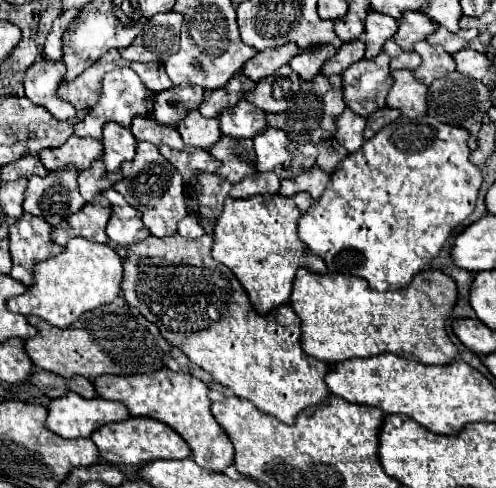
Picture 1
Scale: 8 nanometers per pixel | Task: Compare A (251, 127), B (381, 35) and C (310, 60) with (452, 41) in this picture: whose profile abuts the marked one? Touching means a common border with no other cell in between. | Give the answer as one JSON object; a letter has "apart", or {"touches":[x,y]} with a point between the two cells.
{"A":"apart","B":"apart","C":"apart"}

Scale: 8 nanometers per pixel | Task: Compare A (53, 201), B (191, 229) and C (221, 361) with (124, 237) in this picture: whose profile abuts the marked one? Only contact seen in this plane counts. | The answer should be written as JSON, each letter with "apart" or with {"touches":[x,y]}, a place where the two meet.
{"A":"apart","B":"apart","C":{"touches":[138,243]}}

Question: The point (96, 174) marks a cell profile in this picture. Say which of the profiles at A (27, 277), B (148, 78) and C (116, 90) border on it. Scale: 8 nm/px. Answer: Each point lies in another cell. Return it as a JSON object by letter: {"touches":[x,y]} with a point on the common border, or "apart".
{"A":"apart","B":"apart","C":"apart"}

